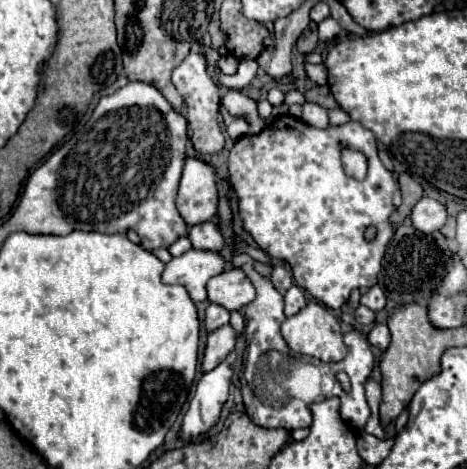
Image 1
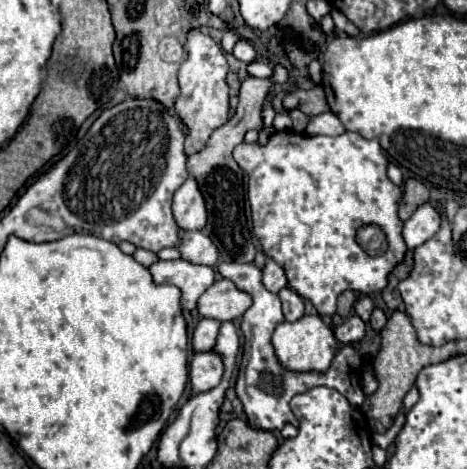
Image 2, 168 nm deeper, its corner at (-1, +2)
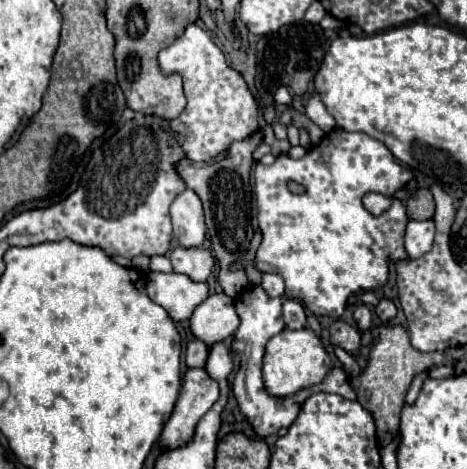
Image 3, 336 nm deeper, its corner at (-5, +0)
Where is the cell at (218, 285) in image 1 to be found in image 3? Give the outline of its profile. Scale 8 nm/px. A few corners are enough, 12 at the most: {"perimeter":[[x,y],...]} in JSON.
{"perimeter":[[212,293],[190,317],[192,333],[208,345],[228,339],[240,317],[234,299]]}

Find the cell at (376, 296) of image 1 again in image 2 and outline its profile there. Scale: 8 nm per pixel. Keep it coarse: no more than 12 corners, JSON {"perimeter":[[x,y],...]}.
{"perimeter":[[358,299],[354,311],[362,321],[370,319],[372,299]]}

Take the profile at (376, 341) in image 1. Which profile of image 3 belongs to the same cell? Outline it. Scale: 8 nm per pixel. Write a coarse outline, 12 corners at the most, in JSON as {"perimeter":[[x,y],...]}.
{"perimeter":[[390,299],[376,305],[376,315],[382,321],[396,317],[396,307]]}

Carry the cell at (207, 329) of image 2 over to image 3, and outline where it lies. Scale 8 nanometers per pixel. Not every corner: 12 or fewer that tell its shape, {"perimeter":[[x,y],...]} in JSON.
{"perimeter":[[192,339],[186,347],[186,365],[204,367],[208,345]]}

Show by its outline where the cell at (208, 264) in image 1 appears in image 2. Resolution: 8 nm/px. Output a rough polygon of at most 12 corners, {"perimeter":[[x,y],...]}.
{"perimeter":[[184,259],[148,267],[154,283],[182,291],[182,311],[214,283],[212,267]]}

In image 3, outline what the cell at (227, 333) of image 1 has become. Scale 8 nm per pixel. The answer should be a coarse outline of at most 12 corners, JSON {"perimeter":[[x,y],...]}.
{"perimeter":[[208,371],[184,373],[178,403],[160,445],[184,445],[200,417],[218,401]]}

